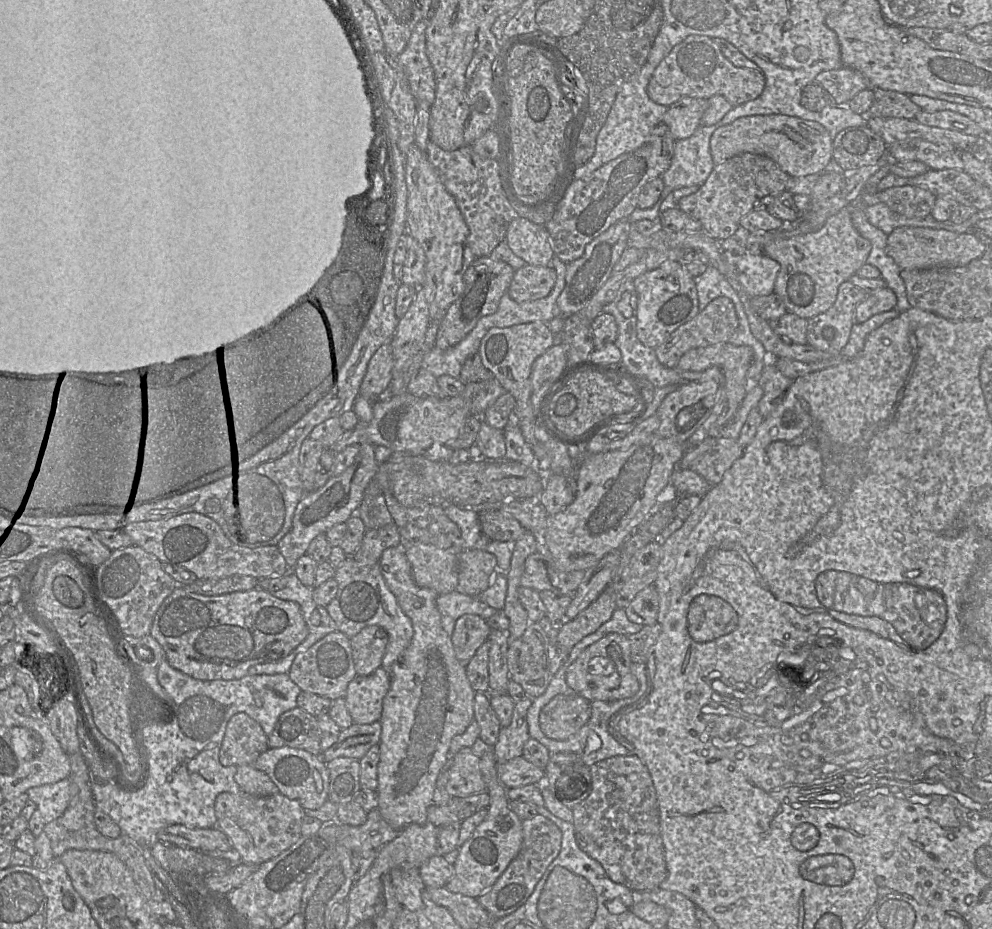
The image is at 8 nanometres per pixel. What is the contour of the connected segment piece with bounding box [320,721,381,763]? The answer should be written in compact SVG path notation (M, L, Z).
M379 721L371 724L353 723L347 729L340 731L337 741L320 757L325 763L338 757L360 760L372 746L379 744L380 735Z

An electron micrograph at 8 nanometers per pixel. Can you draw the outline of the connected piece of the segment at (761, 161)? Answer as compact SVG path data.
M743 153L715 165L707 180L695 193L681 198L677 208L702 224L703 231L721 242L737 232L740 220L762 198L787 191L790 176L772 159L753 153Z

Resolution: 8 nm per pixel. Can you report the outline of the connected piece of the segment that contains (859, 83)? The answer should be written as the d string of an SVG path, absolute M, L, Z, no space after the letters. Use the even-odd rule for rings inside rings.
M848 67L823 71L816 76L814 83L822 86L838 106L847 106L855 95L869 88L867 79Z

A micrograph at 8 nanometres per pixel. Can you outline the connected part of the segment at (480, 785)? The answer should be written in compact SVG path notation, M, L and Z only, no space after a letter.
M462 748L448 759L448 780L445 791L451 797L467 797L485 792L486 784L480 770L480 758L472 749Z

